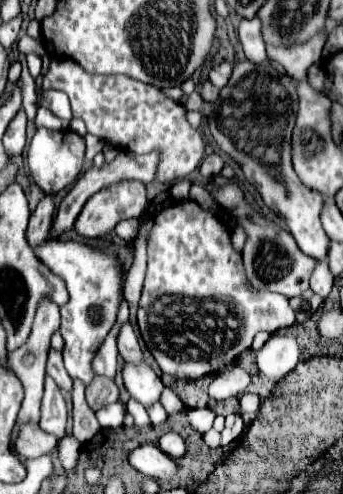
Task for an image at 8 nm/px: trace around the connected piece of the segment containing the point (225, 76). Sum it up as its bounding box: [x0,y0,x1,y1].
[209,62,233,90]

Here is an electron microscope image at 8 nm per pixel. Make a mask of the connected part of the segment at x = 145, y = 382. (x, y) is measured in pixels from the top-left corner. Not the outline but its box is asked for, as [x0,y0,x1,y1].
[123,364,165,408]

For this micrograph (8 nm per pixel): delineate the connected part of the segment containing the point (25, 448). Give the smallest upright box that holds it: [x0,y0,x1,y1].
[15,426,57,460]

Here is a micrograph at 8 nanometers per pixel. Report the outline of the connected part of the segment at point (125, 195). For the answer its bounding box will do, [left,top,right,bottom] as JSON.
[75,180,147,238]

